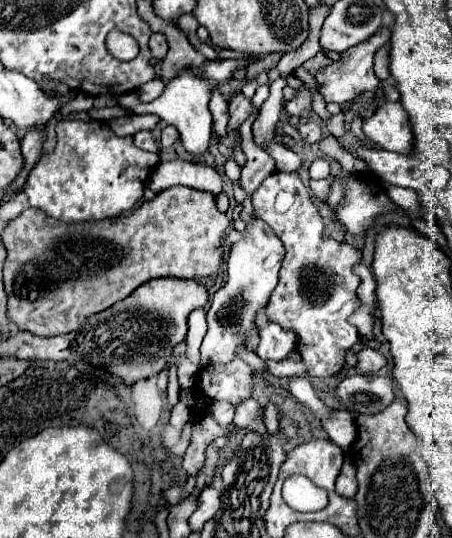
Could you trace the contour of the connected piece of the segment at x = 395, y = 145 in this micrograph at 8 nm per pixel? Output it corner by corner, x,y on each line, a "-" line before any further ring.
383,103
375,115
363,123
363,131
387,151
411,153
413,149
409,115
401,103

